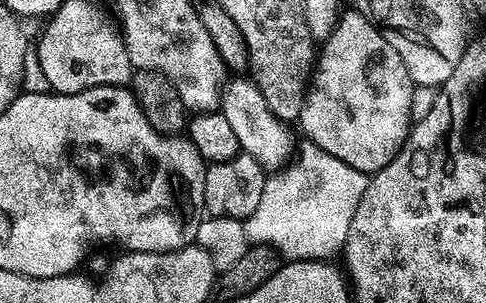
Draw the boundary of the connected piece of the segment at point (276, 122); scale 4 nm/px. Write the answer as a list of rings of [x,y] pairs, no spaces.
[[[251,77],[232,78],[229,82],[227,79],[220,92],[218,110],[226,116],[234,136],[238,136],[241,151],[254,156],[254,160],[258,160],[265,171],[275,172],[281,169],[293,157],[294,142],[292,146],[292,134],[288,131],[291,129],[270,112],[266,100]]]

